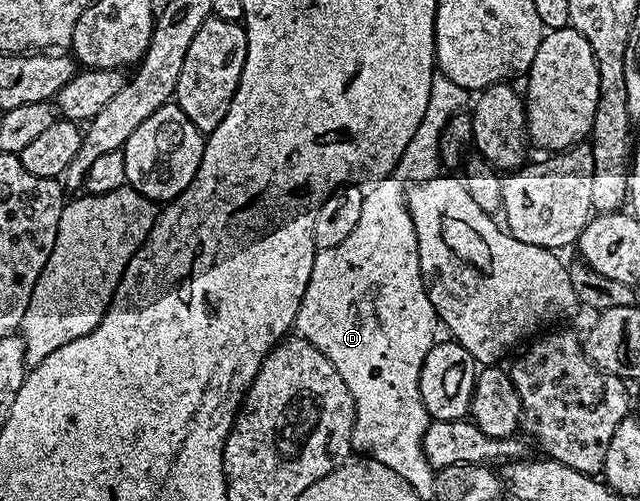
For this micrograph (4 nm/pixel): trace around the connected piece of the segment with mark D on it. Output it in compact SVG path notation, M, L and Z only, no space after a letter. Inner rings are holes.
M367 210L359 219L352 229L346 240L340 241L340 245L332 249L324 249L317 252L312 265L312 277L308 277L308 289L304 289L304 297L300 301L300 309L294 318L293 330L303 339L307 339L332 365L336 365L336 373L344 377L344 385L348 385L348 393L352 393L354 398L354 428L350 438L351 448L359 456L375 459L380 465L386 465L386 459L394 459L394 451L378 451L378 447L402 447L402 443L414 443L422 445L422 438L426 432L426 426L432 422L429 415L424 409L424 401L420 401L420 369L424 365L424 357L428 357L428 349L432 349L436 342L434 334L440 331L440 320L438 314L434 311L432 301L426 292L426 286L420 273L420 257L418 256L418 242L416 241L416 229L412 225L412 217L406 213L401 216L395 225L393 218L389 214L381 215L378 211ZM373 415L386 415L383 419L374 420Z

